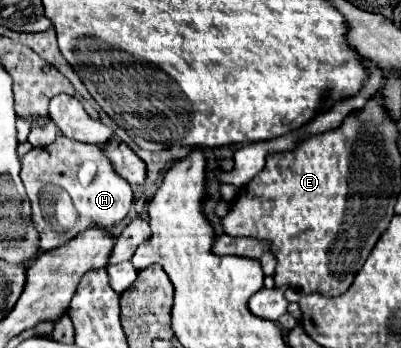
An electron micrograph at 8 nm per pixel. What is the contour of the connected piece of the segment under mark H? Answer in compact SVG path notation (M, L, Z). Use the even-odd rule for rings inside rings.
M59 134L57 140L53 144L49 144L47 148L33 148L31 152L27 152L27 158L21 160L21 180L25 184L27 196L31 200L33 210L37 212L37 216L43 216L39 200L41 200L41 188L45 184L53 184L53 186L67 190L79 212L77 224L65 232L49 228L49 222L47 224L33 222L39 232L39 250L41 252L55 250L55 248L63 246L67 240L79 236L81 232L85 232L89 228L111 230L111 226L115 226L115 222L121 222L127 216L131 202L133 202L133 190L131 190L129 182L123 180L111 168L111 162L107 160L107 156L103 154L103 150L99 146L83 144L77 140L71 140L63 134Z

